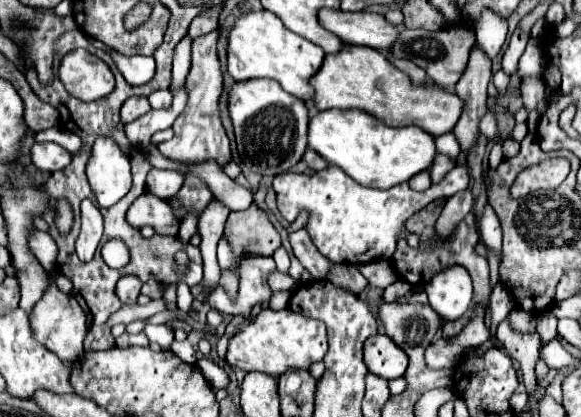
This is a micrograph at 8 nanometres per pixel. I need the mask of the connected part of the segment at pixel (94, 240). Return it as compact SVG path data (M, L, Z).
M83 199L81 203L81 233L77 237L75 249L81 261L91 261L97 245L103 235L103 217L97 205L91 199Z

